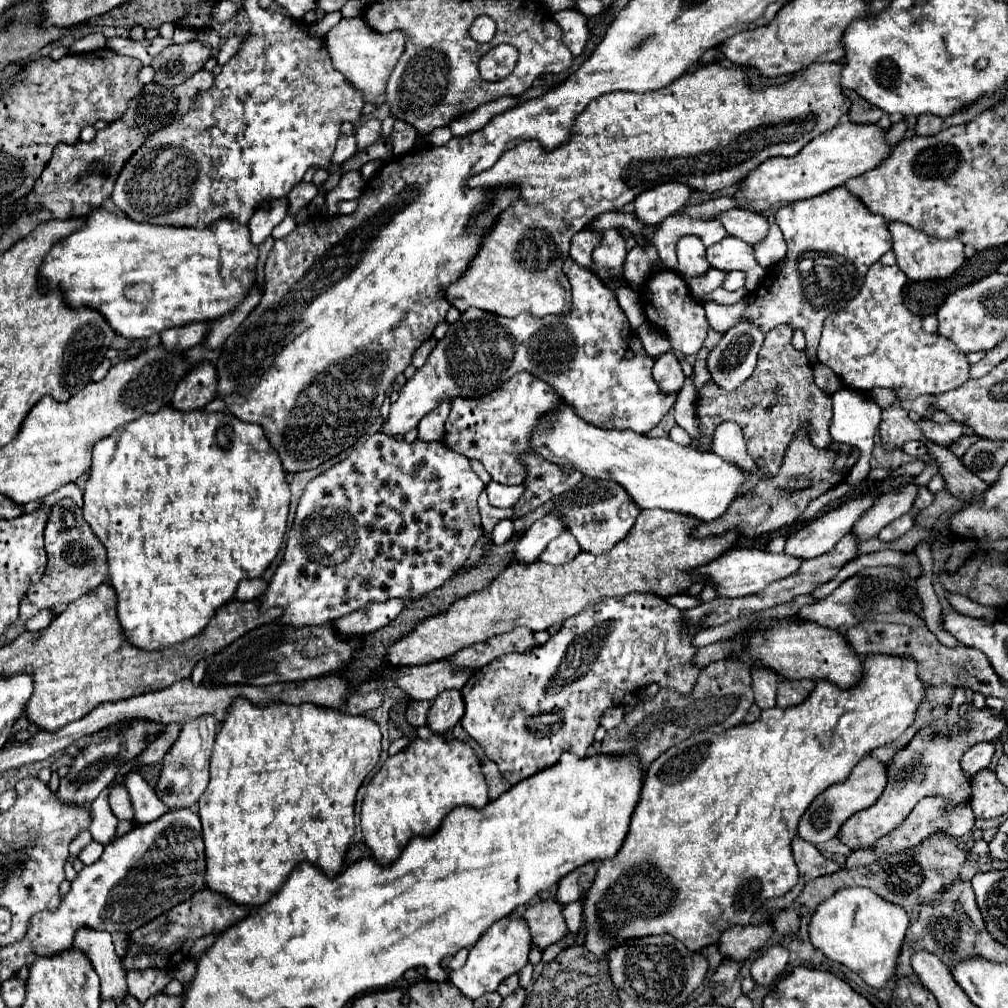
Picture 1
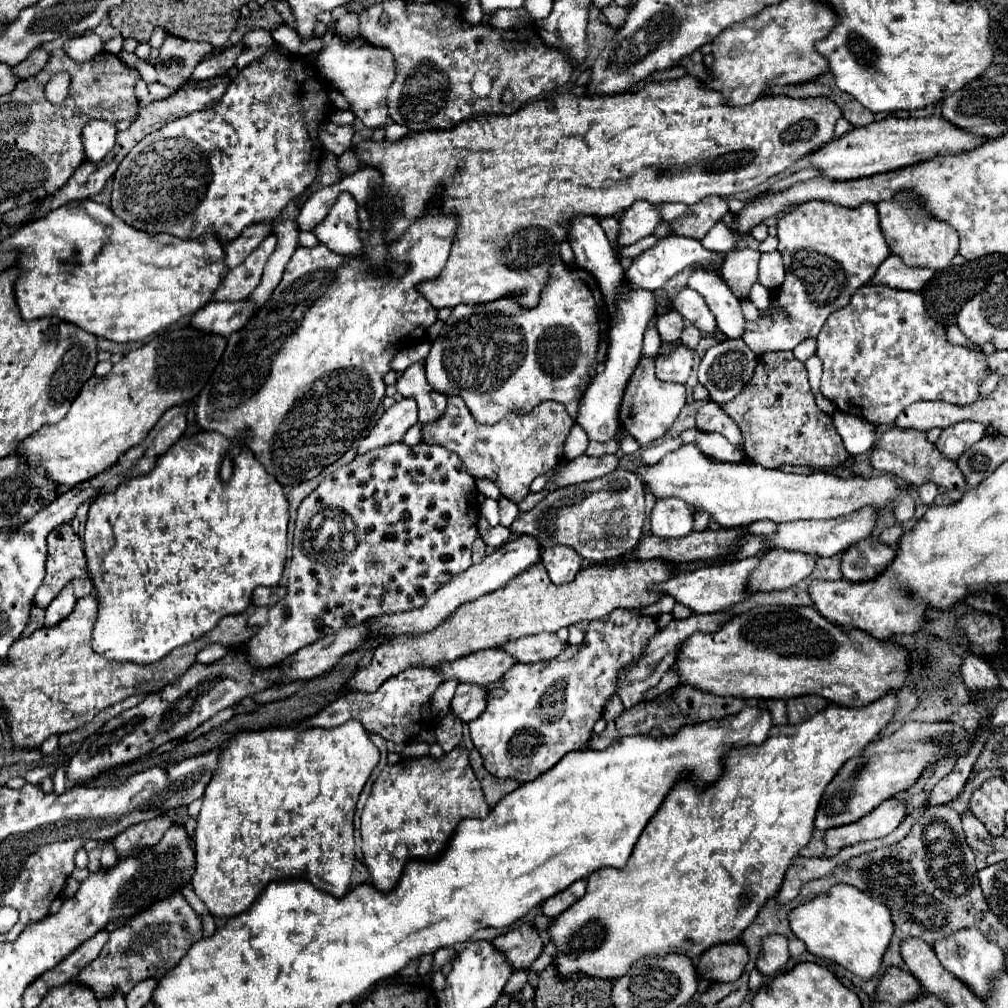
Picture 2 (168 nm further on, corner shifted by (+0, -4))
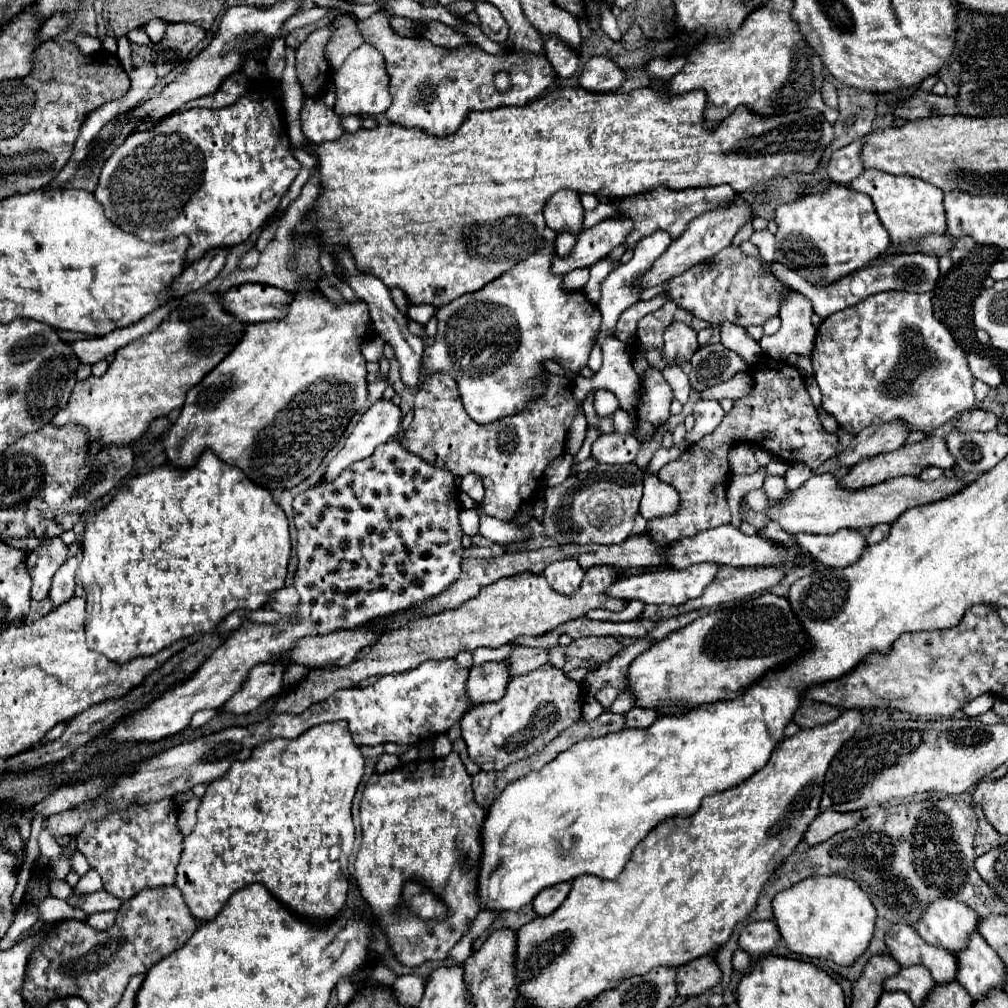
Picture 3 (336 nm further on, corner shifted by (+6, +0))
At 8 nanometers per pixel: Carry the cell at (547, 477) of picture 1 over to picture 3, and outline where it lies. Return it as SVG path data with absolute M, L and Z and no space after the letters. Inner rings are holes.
M608 433L596 439L596 443L592 445L592 457L598 459L598 463L632 463L638 449L640 443L636 441L636 437Z

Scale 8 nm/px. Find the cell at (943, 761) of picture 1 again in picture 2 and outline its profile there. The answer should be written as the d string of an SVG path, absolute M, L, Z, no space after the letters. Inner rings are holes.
M886 799L870 815L850 823L846 827L834 827L826 831L826 845L830 849L842 849L860 841L872 841L886 837L906 819L906 803L898 799Z

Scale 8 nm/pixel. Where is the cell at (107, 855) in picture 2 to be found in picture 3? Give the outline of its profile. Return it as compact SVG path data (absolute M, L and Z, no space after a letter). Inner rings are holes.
M90 869L90 871L78 881L78 885L74 887L72 895L88 895L88 893L96 893L96 891L100 891L100 889L102 889L102 879L100 879L100 875L98 875L94 869Z

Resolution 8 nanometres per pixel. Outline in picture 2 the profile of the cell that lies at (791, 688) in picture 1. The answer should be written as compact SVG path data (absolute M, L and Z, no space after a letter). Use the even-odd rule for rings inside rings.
M802 695L802 697L792 697L786 701L786 709L788 709L788 723L796 725L806 721L808 717L812 717L814 713L822 711L828 705L828 701L824 697L818 695Z

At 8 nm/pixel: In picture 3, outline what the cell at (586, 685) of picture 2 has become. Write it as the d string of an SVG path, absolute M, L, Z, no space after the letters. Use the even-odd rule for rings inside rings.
M552 665L514 677L500 701L480 703L464 713L460 725L470 759L482 771L502 771L504 767L530 757L582 719L582 697L584 691L580 689L580 683L568 679L564 671Z

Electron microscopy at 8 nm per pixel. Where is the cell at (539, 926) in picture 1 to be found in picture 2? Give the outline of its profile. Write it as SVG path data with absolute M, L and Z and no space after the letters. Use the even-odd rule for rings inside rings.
M522 923L508 933L498 935L494 939L494 945L506 953L508 961L514 965L516 971L528 969L544 949L540 931L534 923Z

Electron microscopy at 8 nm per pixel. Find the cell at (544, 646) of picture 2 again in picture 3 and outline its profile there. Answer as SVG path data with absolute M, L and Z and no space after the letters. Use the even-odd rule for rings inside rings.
M586 637L576 639L570 647L552 647L550 663L562 671L572 671L578 667L596 669L620 653L624 645L616 637Z

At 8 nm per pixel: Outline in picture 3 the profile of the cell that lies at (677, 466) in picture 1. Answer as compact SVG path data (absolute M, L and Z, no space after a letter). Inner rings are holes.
M830 473L812 475L804 487L794 491L782 503L770 501L768 511L756 513L750 509L748 521L756 529L760 529L772 519L772 521L778 521L782 525L782 529L792 535L794 533L836 533L838 529L844 529L844 527L862 529L862 527L874 527L880 523L894 523L910 507L946 499L948 495L956 495L958 491L962 491L966 485L968 483L958 477L952 477L952 479L940 477L932 483L930 481L924 483L918 477L894 477L894 479L888 479L880 485L874 485L874 487L848 491L848 489L840 489L838 477L834 477Z

